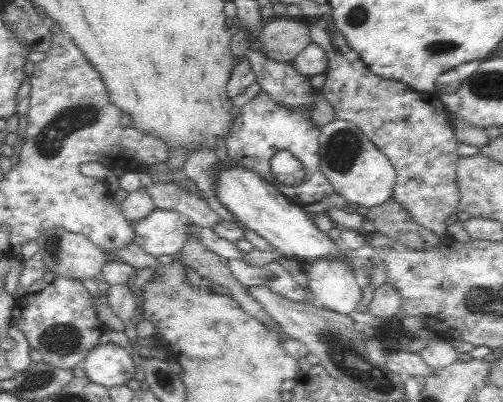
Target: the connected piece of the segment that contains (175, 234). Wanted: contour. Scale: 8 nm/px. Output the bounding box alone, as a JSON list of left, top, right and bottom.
[134,208,187,259]

